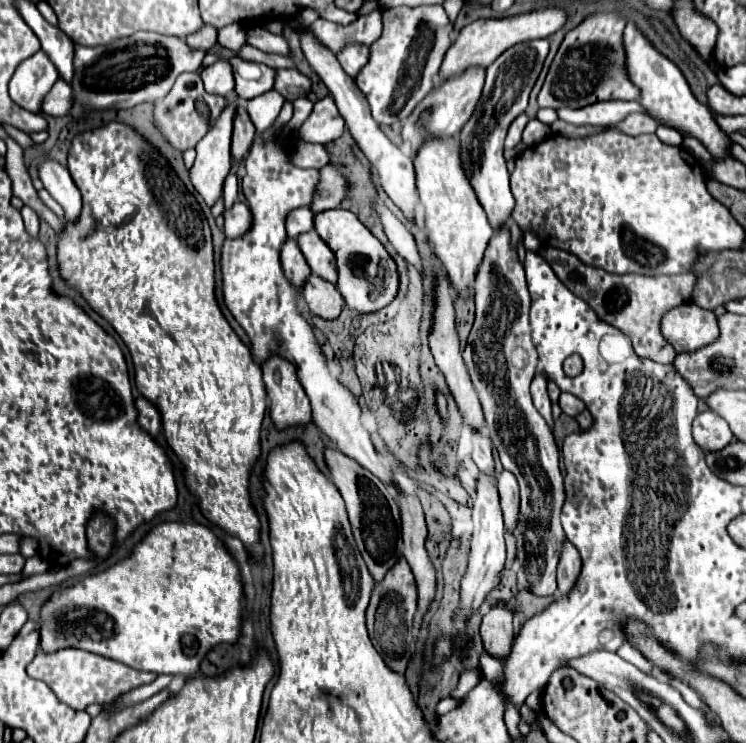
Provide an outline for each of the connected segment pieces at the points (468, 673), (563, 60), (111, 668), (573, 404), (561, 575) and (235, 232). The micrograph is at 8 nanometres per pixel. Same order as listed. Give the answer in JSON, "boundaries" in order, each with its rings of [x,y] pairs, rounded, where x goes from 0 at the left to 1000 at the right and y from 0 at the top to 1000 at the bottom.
{"boundaries":[[[[622,900],[617,906],[617,917],[614,917],[611,927],[603,933],[603,938],[606,941],[622,941],[627,935],[627,930],[643,919],[643,914],[646,914],[646,908],[641,908],[638,900]]],[[[802,17],[786,23],[775,36],[759,44],[740,87],[729,117],[721,128],[724,144],[751,147],[751,144],[786,144],[802,136],[850,136],[855,133],[855,120],[836,101],[836,69],[834,69],[834,42],[839,28],[828,17]]],[[[83,873],[78,879],[56,879],[51,876],[46,890],[35,898],[35,906],[43,914],[59,917],[75,938],[88,946],[97,954],[115,954],[121,946],[145,946],[166,935],[169,930],[177,930],[188,922],[204,919],[209,914],[206,906],[196,903],[182,903],[177,898],[169,898],[158,890],[118,879],[118,876],[105,876],[105,873]]],[[[753,529],[751,537],[748,537],[748,545],[751,545],[751,550],[753,550],[759,559],[764,559],[764,561],[772,561],[775,553],[783,553],[783,550],[786,550],[783,542],[780,542],[775,534],[764,532],[764,529]]],[[[756,725],[753,742],[751,742],[751,755],[748,755],[748,769],[745,769],[751,801],[759,801],[767,793],[769,779],[775,779],[775,763],[777,763],[775,742],[767,736],[767,731],[761,725]]],[[[316,271],[308,281],[300,284],[300,314],[306,322],[316,322],[335,306],[335,284],[332,276],[324,271]]]]}

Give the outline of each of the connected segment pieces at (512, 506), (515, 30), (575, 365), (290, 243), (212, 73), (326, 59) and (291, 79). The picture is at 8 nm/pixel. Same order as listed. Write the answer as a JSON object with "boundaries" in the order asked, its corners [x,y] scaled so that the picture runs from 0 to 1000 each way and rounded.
{"boundaries":[[[[673,634],[668,642],[668,664],[673,693],[681,715],[689,715],[694,704],[694,647],[684,634]]],[[[732,9],[732,12],[713,15],[713,17],[689,20],[681,26],[641,26],[625,34],[617,42],[614,52],[609,55],[609,61],[603,61],[603,66],[598,69],[598,77],[587,96],[587,109],[598,109],[609,101],[617,101],[630,90],[651,93],[665,77],[670,77],[686,61],[700,58],[700,55],[713,55],[713,52],[732,52],[735,47],[748,42],[756,31],[759,31],[759,15],[748,9]]],[[[767,475],[767,478],[756,486],[756,502],[759,502],[761,507],[769,507],[769,505],[775,505],[777,499],[780,499],[780,483],[777,483],[775,475]]],[[[383,322],[375,338],[375,354],[381,362],[381,370],[394,381],[397,389],[405,386],[405,381],[413,376],[416,362],[410,359],[410,351],[405,349],[405,341],[399,338],[399,330],[394,322]]],[[[290,82],[287,87],[276,90],[268,101],[273,109],[273,120],[279,125],[298,128],[298,131],[306,131],[308,125],[314,125],[314,104],[306,82]]],[[[413,42],[405,44],[405,69],[408,69],[408,77],[416,85],[416,90],[426,98],[426,104],[442,120],[442,125],[450,136],[450,144],[464,163],[469,182],[475,184],[475,190],[480,192],[485,206],[493,211],[499,227],[507,233],[512,254],[525,268],[525,273],[542,287],[544,297],[555,300],[558,287],[560,287],[560,262],[558,262],[558,238],[555,238],[552,214],[547,209],[542,209],[531,195],[525,195],[525,190],[512,179],[507,166],[501,166],[501,160],[496,155],[496,144],[491,139],[491,131],[485,128],[485,122],[480,122],[475,106],[458,96],[450,74],[445,69],[437,69],[437,63],[429,63],[429,58],[421,58],[421,52],[416,52]]],[[[370,93],[367,120],[383,136],[394,136],[416,122],[416,106],[410,106],[399,93]]]]}

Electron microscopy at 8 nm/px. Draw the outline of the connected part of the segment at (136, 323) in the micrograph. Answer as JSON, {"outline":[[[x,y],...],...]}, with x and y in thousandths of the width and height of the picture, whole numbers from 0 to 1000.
{"outline":[[[145,166],[134,174],[115,176],[115,179],[99,184],[94,206],[91,206],[91,230],[97,236],[102,252],[110,260],[113,279],[110,279],[110,289],[107,289],[105,300],[102,303],[88,303],[86,314],[78,322],[80,373],[91,381],[91,386],[97,386],[102,394],[107,394],[113,400],[113,405],[137,429],[142,429],[153,440],[153,445],[161,451],[161,456],[172,467],[172,472],[177,478],[177,486],[180,486],[182,524],[190,534],[196,534],[201,542],[206,542],[209,550],[214,553],[223,596],[233,607],[239,620],[247,626],[247,634],[244,634],[247,653],[260,666],[271,693],[279,701],[284,701],[287,707],[292,707],[298,715],[303,715],[306,720],[322,725],[327,731],[330,744],[338,752],[351,755],[354,739],[349,734],[349,696],[340,685],[338,666],[335,666],[335,637],[340,631],[340,623],[349,615],[349,575],[351,575],[351,564],[354,564],[354,553],[357,553],[357,524],[354,524],[349,491],[338,483],[335,470],[311,445],[311,440],[306,437],[306,432],[300,429],[300,424],[298,424],[298,419],[290,408],[290,400],[287,400],[284,319],[282,319],[282,306],[276,300],[276,292],[268,284],[268,276],[263,273],[263,268],[249,257],[249,252],[239,241],[239,236],[228,227],[223,214],[198,190],[193,190],[180,174],[174,174],[164,166]]]}

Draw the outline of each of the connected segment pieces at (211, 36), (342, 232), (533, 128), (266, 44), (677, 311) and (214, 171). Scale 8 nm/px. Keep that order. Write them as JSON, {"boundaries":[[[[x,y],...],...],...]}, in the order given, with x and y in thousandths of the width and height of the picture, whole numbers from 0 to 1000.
{"boundaries":[[[[273,34],[271,42],[263,42],[260,47],[252,47],[249,50],[249,61],[252,63],[260,63],[260,66],[271,66],[271,69],[279,69],[290,61],[290,50],[292,50],[292,42],[282,34]]],[[[442,281],[421,289],[421,311],[445,335],[453,359],[450,386],[461,400],[461,408],[483,421],[509,419],[520,410],[534,392],[531,354],[517,341],[512,327],[480,297],[472,284]]],[[[710,163],[701,176],[701,191],[708,197],[721,195],[739,182],[739,172],[724,163]]],[[[335,34],[330,39],[330,58],[338,61],[338,63],[343,63],[343,66],[349,66],[349,69],[357,69],[357,71],[389,74],[383,52],[378,47],[367,47],[367,44],[351,39],[349,34]]],[[[914,408],[887,424],[887,451],[906,472],[930,472],[962,454],[960,424],[930,408]]],[[[314,131],[306,144],[298,149],[295,160],[282,171],[276,184],[263,195],[263,217],[255,227],[255,244],[260,254],[271,262],[279,279],[284,279],[298,265],[298,249],[308,230],[308,187],[311,187],[311,163],[314,163],[314,144],[319,131]]]]}

